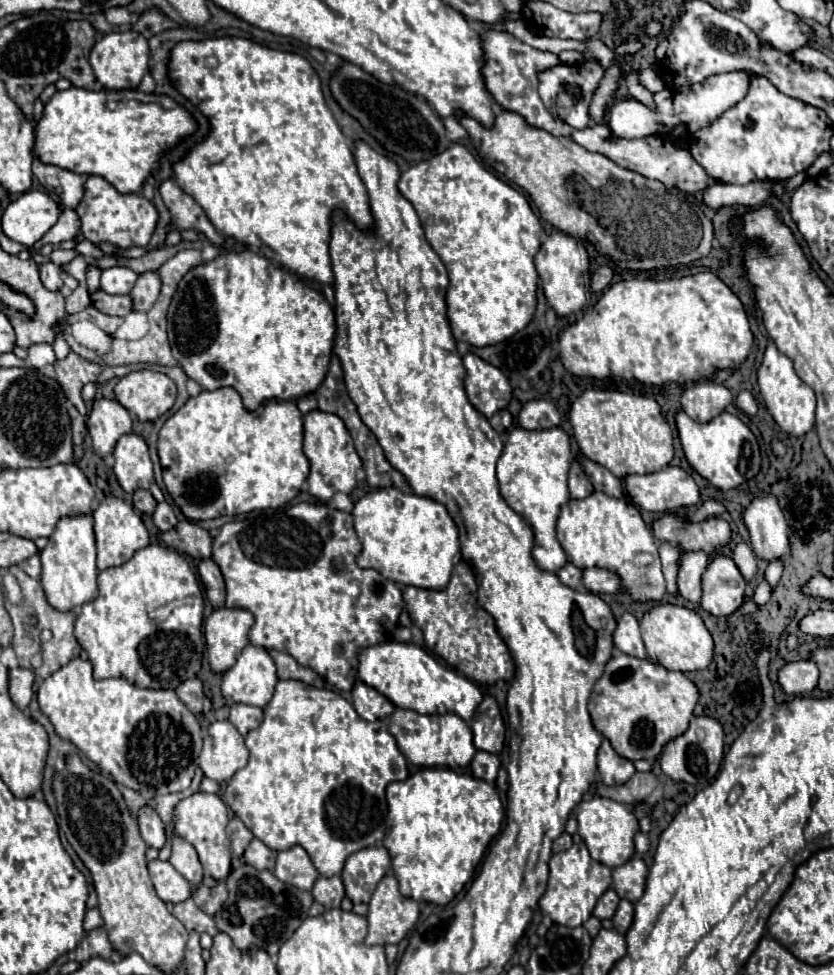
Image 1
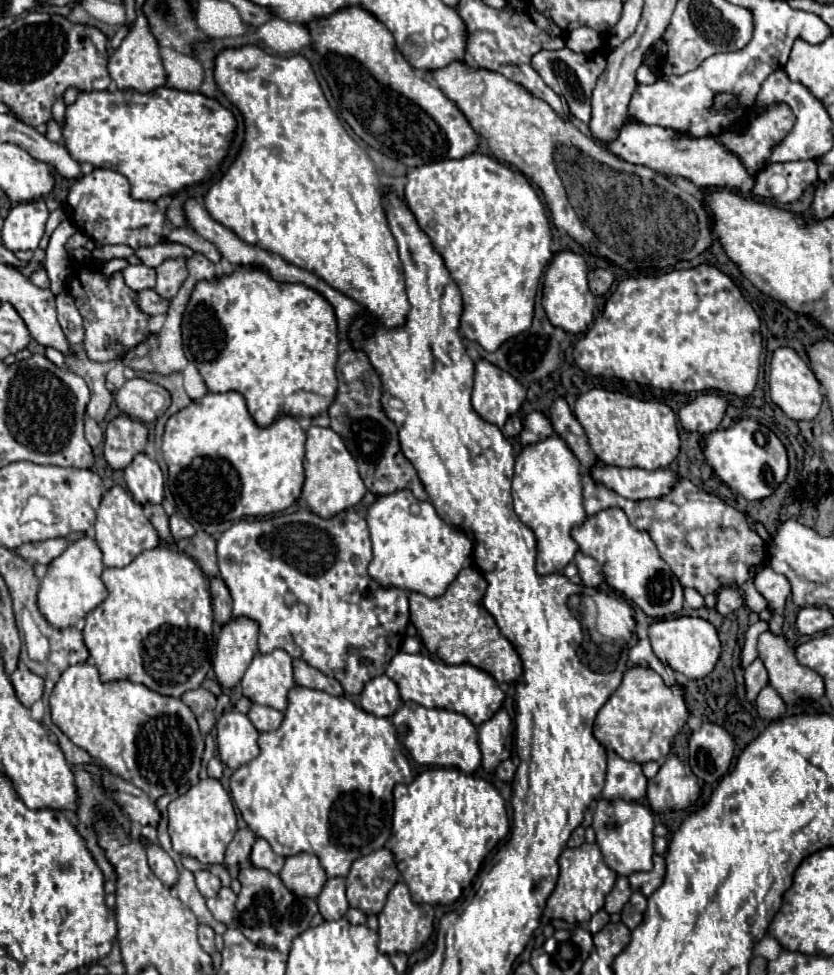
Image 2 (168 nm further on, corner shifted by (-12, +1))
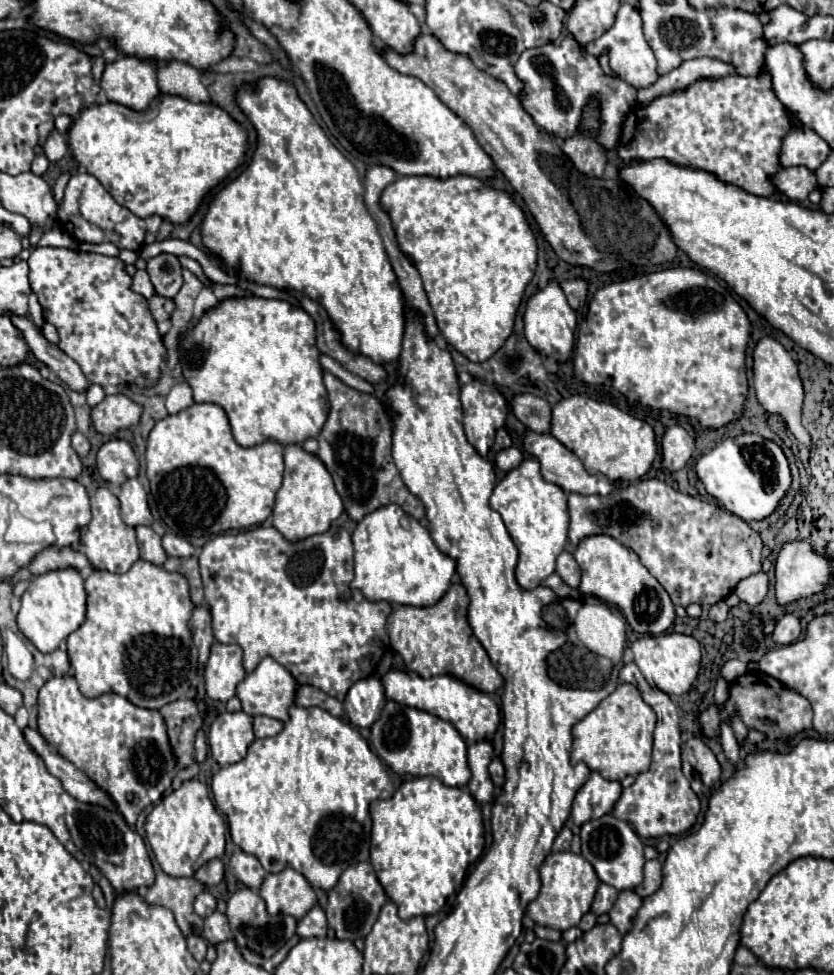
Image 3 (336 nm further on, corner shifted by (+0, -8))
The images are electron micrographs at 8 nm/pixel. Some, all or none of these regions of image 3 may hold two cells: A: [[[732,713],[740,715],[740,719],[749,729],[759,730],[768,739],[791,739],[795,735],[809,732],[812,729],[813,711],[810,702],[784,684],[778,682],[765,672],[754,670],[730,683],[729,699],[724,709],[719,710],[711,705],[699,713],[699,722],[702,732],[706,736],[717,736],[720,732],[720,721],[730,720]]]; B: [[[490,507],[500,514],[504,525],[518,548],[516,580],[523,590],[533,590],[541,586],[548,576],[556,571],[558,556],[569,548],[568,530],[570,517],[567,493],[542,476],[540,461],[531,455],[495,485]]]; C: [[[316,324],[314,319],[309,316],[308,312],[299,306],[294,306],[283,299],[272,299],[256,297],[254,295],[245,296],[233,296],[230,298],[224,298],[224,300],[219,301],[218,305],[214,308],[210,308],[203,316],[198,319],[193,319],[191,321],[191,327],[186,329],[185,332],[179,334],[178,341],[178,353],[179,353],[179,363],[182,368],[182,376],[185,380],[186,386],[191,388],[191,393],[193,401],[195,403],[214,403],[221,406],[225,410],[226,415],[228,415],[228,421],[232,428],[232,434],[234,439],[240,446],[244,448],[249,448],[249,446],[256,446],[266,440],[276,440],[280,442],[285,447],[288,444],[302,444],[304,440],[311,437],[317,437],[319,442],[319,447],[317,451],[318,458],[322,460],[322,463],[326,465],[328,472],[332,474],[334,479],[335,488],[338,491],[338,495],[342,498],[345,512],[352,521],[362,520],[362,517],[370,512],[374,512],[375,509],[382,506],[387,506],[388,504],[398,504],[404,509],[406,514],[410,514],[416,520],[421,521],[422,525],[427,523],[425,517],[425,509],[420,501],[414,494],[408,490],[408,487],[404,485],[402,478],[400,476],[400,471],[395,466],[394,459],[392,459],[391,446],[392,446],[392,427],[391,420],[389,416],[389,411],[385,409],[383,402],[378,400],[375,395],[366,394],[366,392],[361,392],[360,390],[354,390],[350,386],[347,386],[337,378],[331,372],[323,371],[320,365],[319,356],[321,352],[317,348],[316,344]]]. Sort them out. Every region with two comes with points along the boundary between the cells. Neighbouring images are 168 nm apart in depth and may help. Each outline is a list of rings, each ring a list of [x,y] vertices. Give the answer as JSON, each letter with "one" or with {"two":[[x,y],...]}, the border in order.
{"A":"one","B":"one","C":{"two":[[323,371],[322,380],[325,385],[329,407],[326,419],[321,425],[317,437]]}}

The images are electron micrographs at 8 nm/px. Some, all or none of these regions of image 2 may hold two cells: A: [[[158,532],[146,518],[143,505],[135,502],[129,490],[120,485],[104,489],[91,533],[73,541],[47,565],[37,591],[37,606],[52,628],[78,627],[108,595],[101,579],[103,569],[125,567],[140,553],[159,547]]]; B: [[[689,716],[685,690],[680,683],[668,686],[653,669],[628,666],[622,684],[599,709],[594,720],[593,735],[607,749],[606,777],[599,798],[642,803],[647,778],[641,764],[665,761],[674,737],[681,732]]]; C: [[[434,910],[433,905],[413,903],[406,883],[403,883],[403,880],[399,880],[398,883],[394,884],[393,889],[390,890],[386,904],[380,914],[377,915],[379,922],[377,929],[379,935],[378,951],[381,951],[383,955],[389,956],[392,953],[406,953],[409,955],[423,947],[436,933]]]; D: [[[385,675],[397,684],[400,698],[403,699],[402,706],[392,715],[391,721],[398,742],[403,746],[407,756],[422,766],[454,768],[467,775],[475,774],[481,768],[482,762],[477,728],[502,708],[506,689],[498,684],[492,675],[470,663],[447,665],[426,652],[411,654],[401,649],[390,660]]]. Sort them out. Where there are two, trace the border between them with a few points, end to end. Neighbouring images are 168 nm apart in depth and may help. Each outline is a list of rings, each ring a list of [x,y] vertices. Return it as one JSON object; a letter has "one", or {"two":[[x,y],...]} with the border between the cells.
{"A":{"two":[[91,532],[101,552],[101,560],[105,567]]},"B":{"two":[[607,750],[613,750],[624,759],[633,760],[640,764]]},"C":"one","D":{"two":[[403,702],[413,700],[424,706],[443,707],[461,712],[476,728]]}}

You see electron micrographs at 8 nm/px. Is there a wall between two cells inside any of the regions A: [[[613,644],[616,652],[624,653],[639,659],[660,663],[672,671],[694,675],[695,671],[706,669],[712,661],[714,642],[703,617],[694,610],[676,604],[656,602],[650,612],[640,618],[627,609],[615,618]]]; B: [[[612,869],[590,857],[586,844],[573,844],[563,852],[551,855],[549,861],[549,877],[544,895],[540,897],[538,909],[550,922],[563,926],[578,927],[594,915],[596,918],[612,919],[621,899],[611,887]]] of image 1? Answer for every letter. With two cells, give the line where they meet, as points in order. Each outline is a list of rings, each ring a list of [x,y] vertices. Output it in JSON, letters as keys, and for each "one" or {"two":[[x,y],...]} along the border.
{"A":{"two":[[639,618],[638,624],[641,640],[647,657]]},"B":{"two":[[611,887],[597,899],[591,911],[593,914]]}}

